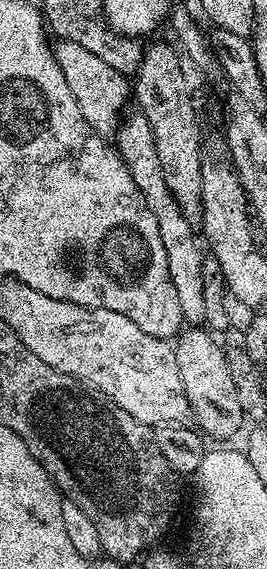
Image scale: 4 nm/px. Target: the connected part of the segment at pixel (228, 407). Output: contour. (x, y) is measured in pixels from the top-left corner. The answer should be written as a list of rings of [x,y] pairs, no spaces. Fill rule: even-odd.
[[[187,327],[178,334],[174,342],[177,367],[181,367],[181,383],[185,383],[185,395],[189,399],[192,416],[206,438],[217,443],[235,436],[245,423],[241,403],[238,402],[236,384],[227,361],[228,350],[222,349],[216,338],[206,328]]]

